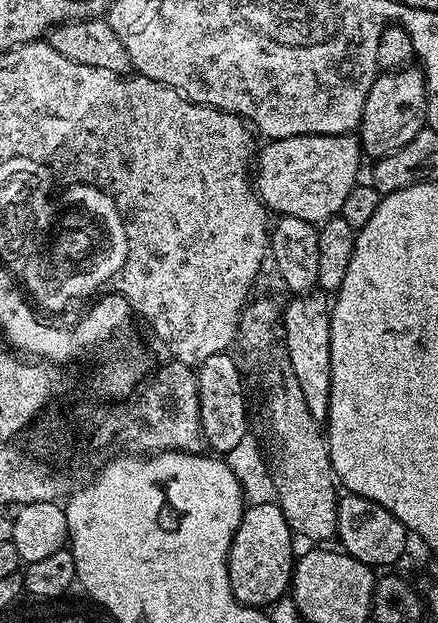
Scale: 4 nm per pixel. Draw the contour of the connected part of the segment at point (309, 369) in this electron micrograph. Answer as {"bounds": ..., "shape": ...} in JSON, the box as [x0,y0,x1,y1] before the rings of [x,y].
{"bounds":[282,290,330,422],"shape":[[[313,290],[293,295],[291,299],[282,308],[282,336],[284,332],[284,348],[288,351],[286,368],[294,374],[294,378],[298,378],[298,387],[306,397],[310,414],[324,422],[330,410],[330,296],[323,290]]]}

